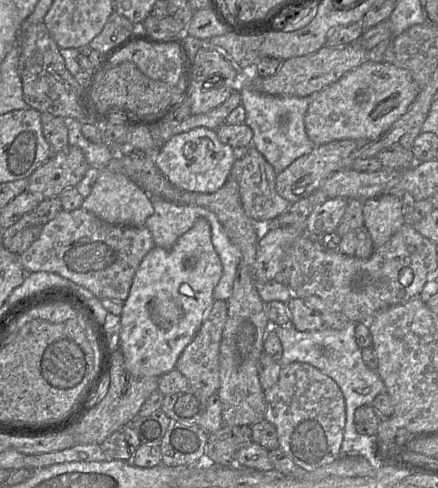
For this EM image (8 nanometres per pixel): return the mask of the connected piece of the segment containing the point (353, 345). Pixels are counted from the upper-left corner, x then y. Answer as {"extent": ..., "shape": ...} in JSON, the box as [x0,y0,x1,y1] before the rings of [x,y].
{"extent":[271,323,385,455],"shape":[[[356,323],[349,324],[342,330],[322,329],[301,332],[292,325],[271,325],[282,344],[281,367],[294,362],[309,364],[335,381],[345,400],[345,427],[340,453],[346,455],[352,451],[359,434],[354,425],[355,410],[360,406],[371,405],[375,397],[385,392],[385,385],[375,370],[368,368],[362,358],[362,349],[355,339]]]}

